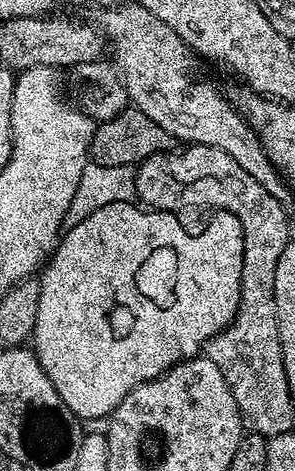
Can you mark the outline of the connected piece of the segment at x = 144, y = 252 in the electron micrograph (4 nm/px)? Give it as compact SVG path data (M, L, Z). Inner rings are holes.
M122 202L112 208L104 209L103 214L94 214L90 216L89 219L72 225L72 227L70 227L68 231L58 239L57 247L53 249L52 256L49 257L39 276L39 283L41 285L41 289L39 290L39 314L35 314L35 330L31 334L31 347L33 351L36 352L37 360L43 366L47 378L51 378L55 390L59 390L59 398L63 398L63 402L67 402L67 406L82 421L97 420L100 416L102 416L102 418L108 417L117 409L119 404L123 402L123 398L127 398L127 394L131 394L133 388L138 388L140 384L146 384L148 380L154 380L156 376L163 375L167 369L174 368L176 364L180 364L182 360L193 359L194 356L198 355L198 353L204 349L212 336L217 335L218 332L222 332L223 329L232 325L233 319L237 317L237 307L241 304L241 279L243 278L243 268L245 266L245 234L241 229L239 218L235 218L231 213L221 212L219 218L221 218L221 232L201 232L196 236L195 233L188 232L188 230L181 225L182 217L180 215L172 212L146 210L144 207L138 206L136 203Z

